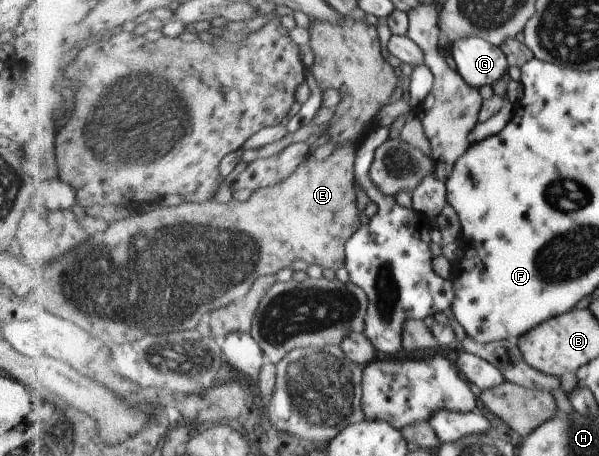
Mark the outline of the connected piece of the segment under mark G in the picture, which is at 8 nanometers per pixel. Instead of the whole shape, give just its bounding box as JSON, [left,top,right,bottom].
[452,37,510,87]

